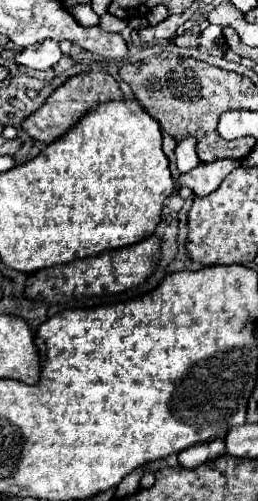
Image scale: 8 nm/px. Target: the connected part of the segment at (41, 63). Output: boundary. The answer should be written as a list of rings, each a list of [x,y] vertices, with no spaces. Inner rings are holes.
[[[44,41],[40,45],[28,47],[24,51],[20,51],[16,55],[16,63],[28,67],[28,69],[38,69],[38,71],[46,71],[50,67],[54,67],[62,57],[62,51],[58,47],[58,43],[54,41]]]

